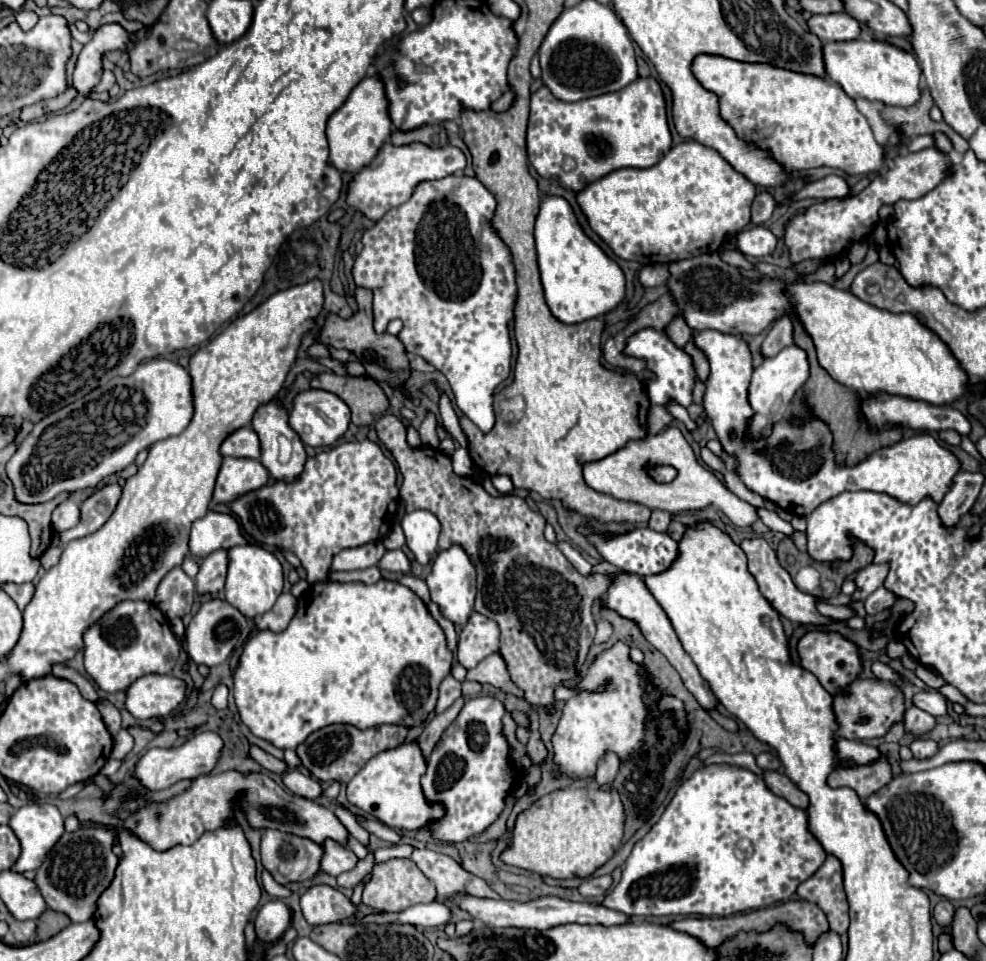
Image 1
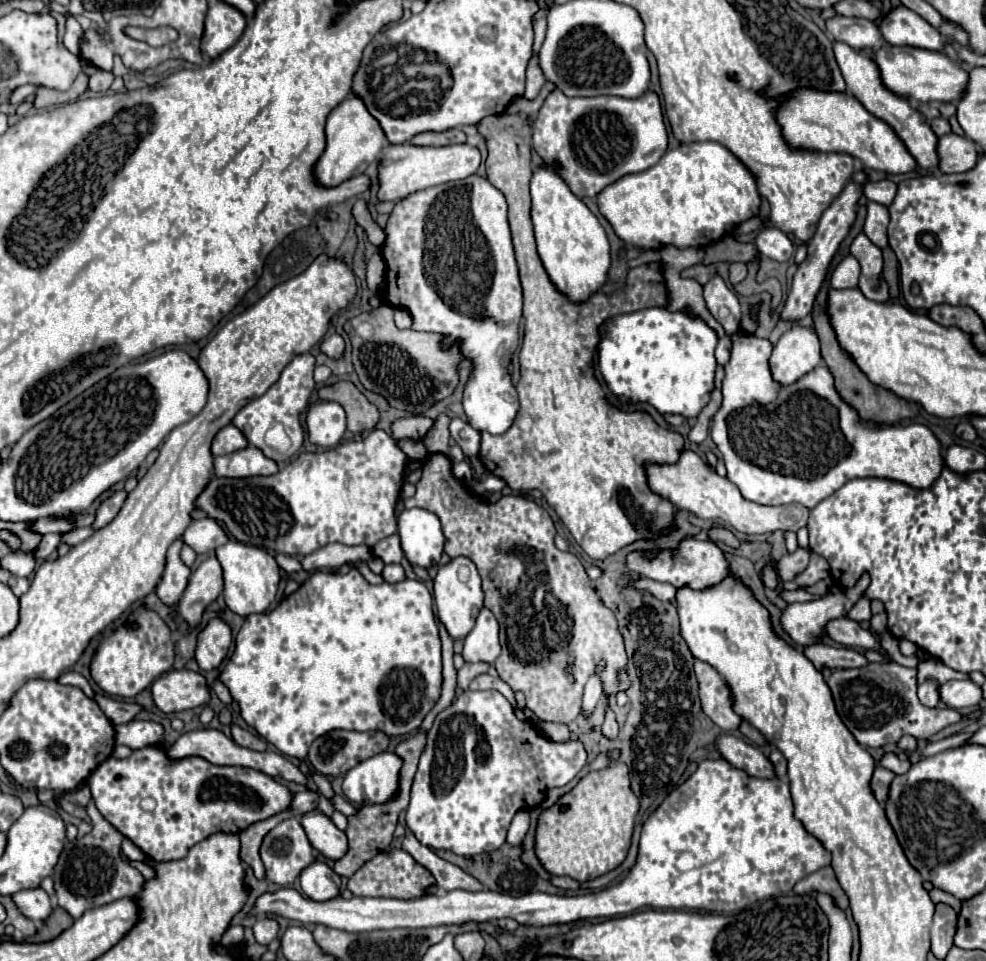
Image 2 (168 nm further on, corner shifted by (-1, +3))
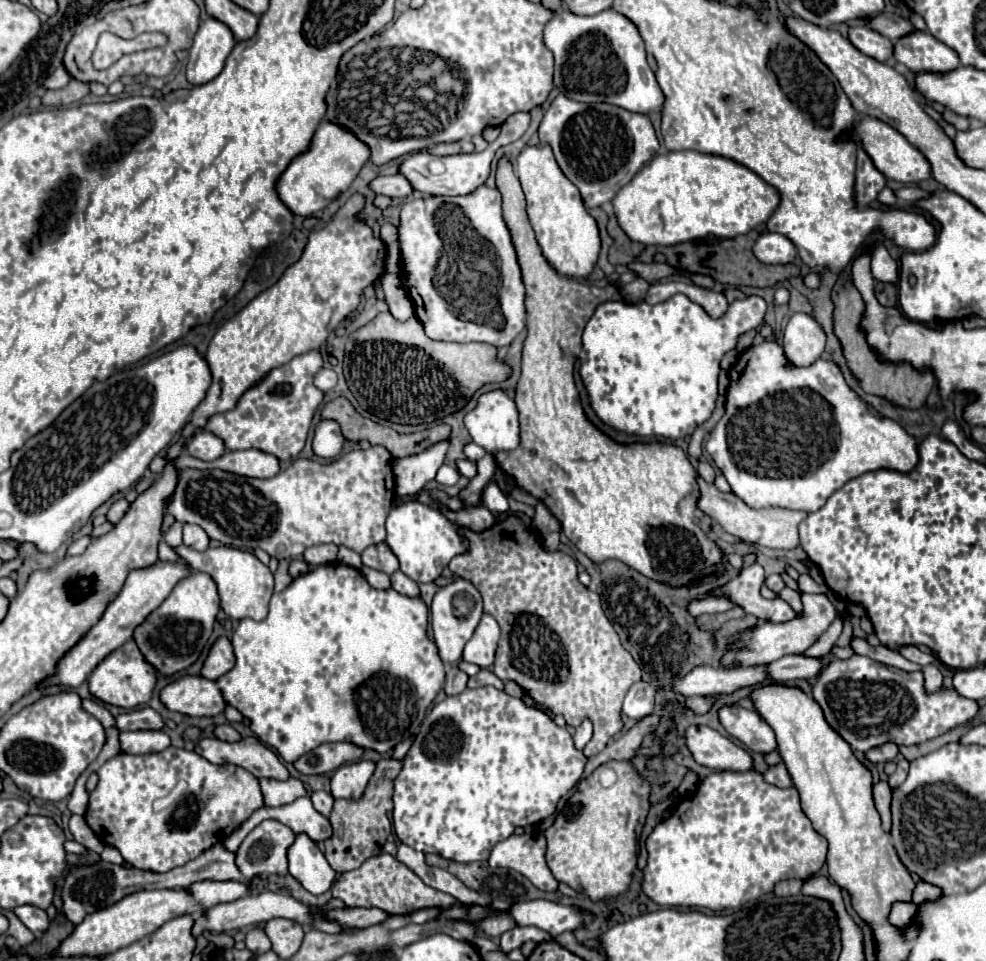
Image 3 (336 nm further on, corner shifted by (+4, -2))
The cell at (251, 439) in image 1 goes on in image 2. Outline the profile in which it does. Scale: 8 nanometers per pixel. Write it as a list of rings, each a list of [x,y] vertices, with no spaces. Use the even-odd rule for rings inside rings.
[[[233,424],[221,428],[211,444],[211,454],[213,456],[221,456],[221,454],[231,454],[235,450],[245,448],[249,442],[247,438],[241,434],[241,430],[237,430]]]

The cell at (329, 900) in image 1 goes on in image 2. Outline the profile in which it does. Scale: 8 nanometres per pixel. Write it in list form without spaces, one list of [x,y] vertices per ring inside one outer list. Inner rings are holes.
[[[313,860],[301,874],[301,888],[307,898],[313,898],[317,902],[325,902],[329,898],[339,896],[341,878],[339,874],[323,860]]]

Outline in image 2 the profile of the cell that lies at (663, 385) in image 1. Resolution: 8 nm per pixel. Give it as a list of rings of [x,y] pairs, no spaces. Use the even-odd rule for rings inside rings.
[[[643,308],[631,314],[617,314],[599,326],[601,340],[597,344],[597,364],[603,374],[607,388],[623,404],[651,404],[661,416],[681,414],[685,420],[697,418],[699,412],[709,404],[711,392],[715,388],[715,368],[717,360],[713,356],[719,342],[717,332],[707,326],[701,316],[689,310],[671,312],[667,308]]]

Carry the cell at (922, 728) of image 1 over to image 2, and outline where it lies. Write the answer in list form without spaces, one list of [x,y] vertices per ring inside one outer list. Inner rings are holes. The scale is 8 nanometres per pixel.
[[[925,680],[923,684],[919,684],[919,700],[929,706],[935,708],[939,704],[939,682],[935,680]]]

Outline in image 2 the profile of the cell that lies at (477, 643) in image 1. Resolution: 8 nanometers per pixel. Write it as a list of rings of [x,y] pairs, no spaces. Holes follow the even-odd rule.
[[[483,608],[477,616],[475,628],[465,638],[463,658],[465,662],[487,662],[493,664],[501,652],[499,624],[491,610]]]

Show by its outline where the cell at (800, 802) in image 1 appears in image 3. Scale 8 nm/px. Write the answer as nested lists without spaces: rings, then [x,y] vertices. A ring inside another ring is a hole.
[[[688,727],[686,745],[692,751],[696,763],[704,767],[734,773],[746,773],[754,769],[754,761],[746,749],[742,749],[728,737],[722,737],[710,727]]]

